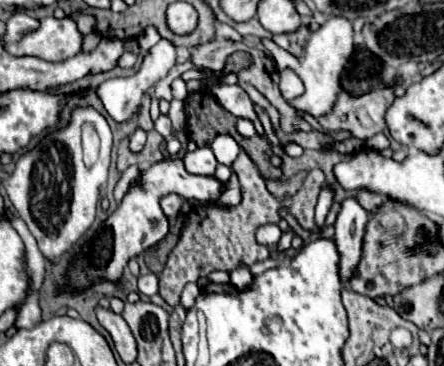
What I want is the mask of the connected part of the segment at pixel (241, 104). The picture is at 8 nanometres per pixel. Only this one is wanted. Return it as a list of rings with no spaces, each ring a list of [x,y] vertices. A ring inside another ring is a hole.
[[[225,84],[225,86],[209,88],[209,92],[217,98],[217,102],[219,102],[225,110],[229,110],[231,114],[235,114],[235,116],[239,116],[239,118],[251,120],[251,122],[255,124],[255,128],[257,128],[257,134],[263,136],[263,126],[261,126],[255,110],[253,110],[253,102],[251,102],[251,98],[247,96],[247,92],[245,92],[241,86],[237,86],[237,84],[227,86],[227,84]]]

